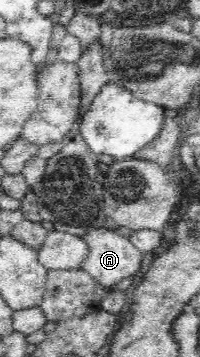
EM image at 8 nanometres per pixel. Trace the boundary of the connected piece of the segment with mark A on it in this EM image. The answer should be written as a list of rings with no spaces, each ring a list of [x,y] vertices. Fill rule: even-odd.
[[[99,227],[85,233],[83,238],[89,246],[89,257],[80,267],[104,286],[115,285],[139,271],[142,251],[129,238],[117,234],[115,229]]]

